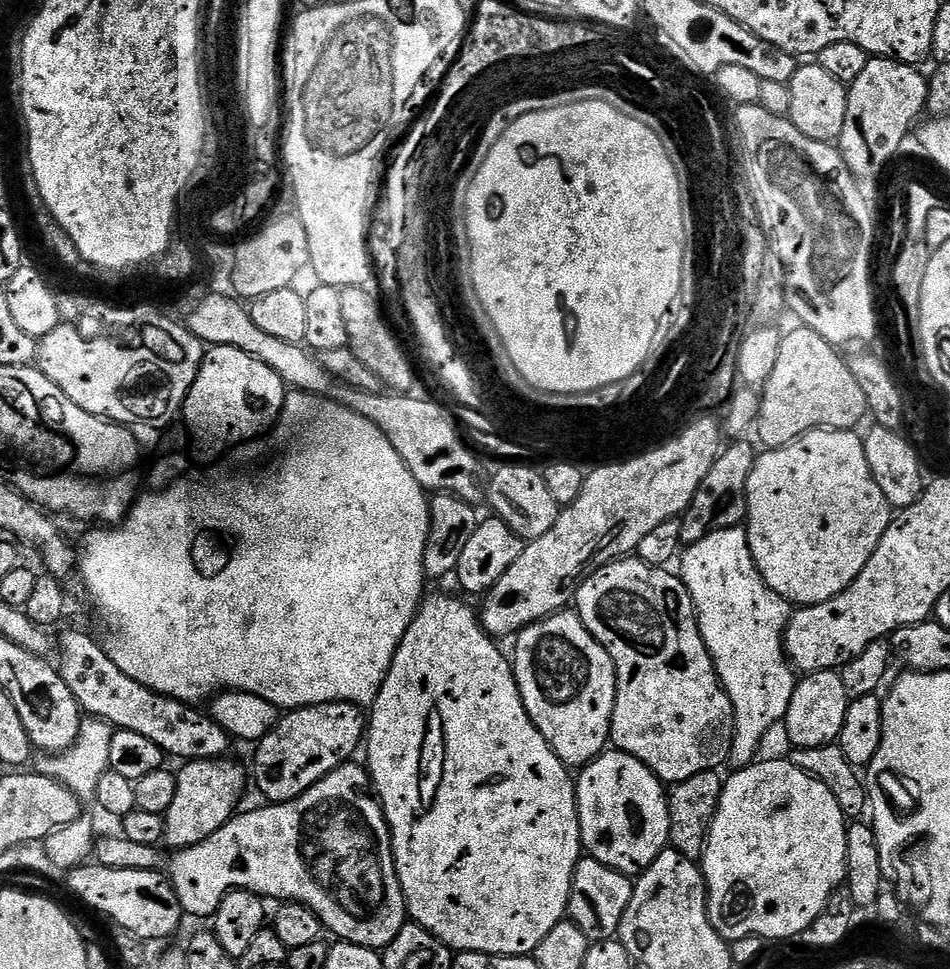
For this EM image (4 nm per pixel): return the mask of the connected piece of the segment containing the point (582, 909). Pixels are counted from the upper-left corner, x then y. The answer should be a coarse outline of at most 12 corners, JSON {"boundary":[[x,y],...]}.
{"boundary":[[585,855],[568,916],[590,942],[619,933],[633,881]]}

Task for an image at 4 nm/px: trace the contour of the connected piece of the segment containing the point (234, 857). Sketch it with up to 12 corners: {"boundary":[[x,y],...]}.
{"boundary":[[367,767],[171,853],[187,915],[229,892],[306,906],[337,941],[409,919]]}

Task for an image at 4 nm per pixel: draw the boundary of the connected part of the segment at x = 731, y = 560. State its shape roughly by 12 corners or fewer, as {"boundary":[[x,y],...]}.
{"boundary":[[747,527],[687,545],[678,575],[747,766],[790,710],[793,605]]}

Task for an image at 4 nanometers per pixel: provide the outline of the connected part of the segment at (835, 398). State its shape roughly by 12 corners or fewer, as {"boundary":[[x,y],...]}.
{"boundary":[[797,326],[762,386],[765,449],[852,430],[866,396],[826,338]]}

